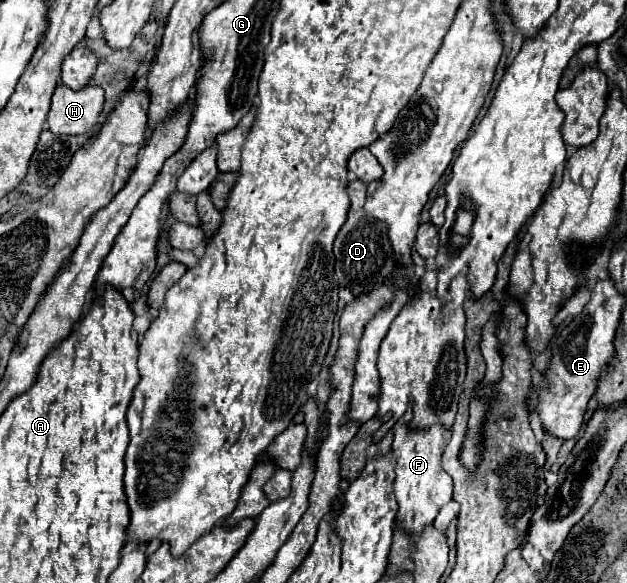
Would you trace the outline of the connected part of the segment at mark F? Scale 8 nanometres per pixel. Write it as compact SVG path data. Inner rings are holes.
M408 407L406 415L396 421L392 427L394 441L392 441L392 453L396 457L396 479L394 479L394 493L396 501L400 505L396 515L396 525L404 529L408 535L422 533L424 527L432 525L438 509L452 499L452 477L442 467L442 453L444 445L450 441L450 429L444 427L430 427L428 431L412 431L408 427L408 421L412 417L412 409Z

